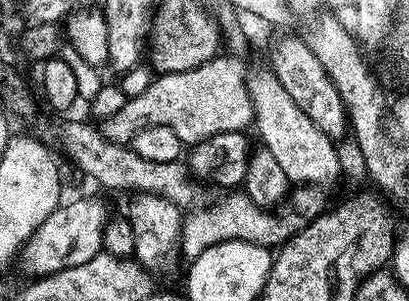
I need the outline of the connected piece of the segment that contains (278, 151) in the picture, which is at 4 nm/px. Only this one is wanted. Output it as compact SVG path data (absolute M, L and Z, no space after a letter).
M266 73L266 75L248 76L249 96L253 101L255 112L255 131L261 134L264 150L279 161L283 173L287 173L290 184L293 185L326 185L333 183L337 178L342 178L342 171L337 156L337 143L327 138L325 134L317 128L315 121L291 101L287 89L278 81L276 75Z

